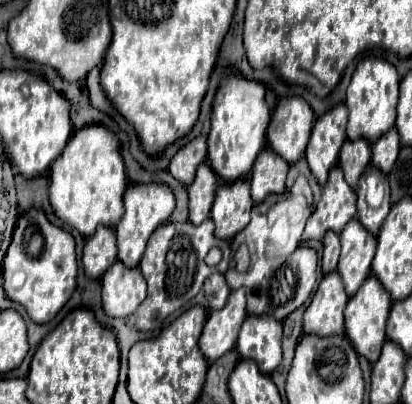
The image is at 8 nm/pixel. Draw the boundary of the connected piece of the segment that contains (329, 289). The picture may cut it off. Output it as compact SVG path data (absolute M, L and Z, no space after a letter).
M329 272L321 280L309 308L303 316L303 332L329 336L343 332L343 310L349 296L343 290L339 272Z

